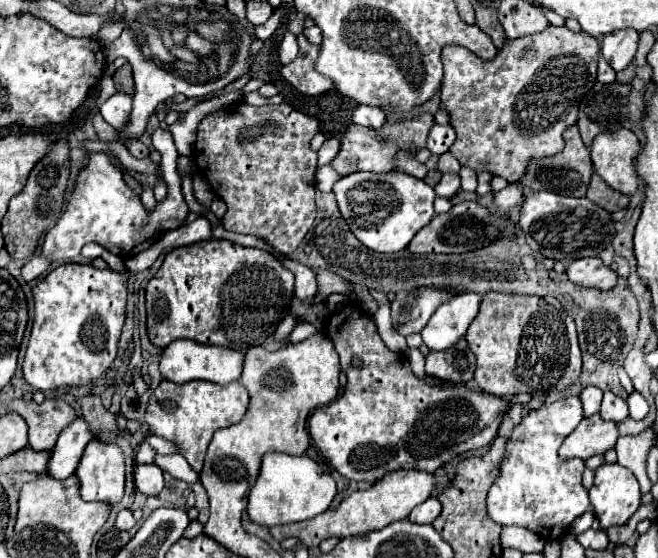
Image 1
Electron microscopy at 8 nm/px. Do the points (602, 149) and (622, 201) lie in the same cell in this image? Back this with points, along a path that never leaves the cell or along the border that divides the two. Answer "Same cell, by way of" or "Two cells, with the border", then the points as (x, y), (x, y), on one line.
Two cells, with the border (594, 172), (597, 172), (609, 187), (629, 196)

